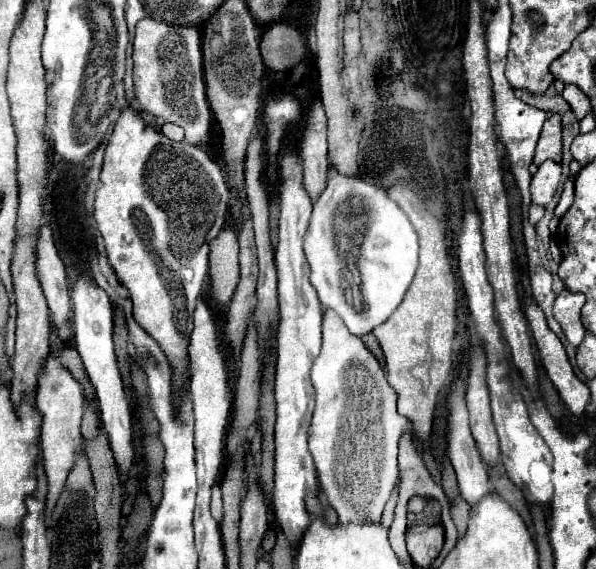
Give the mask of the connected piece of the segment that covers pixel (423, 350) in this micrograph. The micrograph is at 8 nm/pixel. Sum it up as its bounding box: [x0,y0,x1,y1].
[373,186,455,450]

